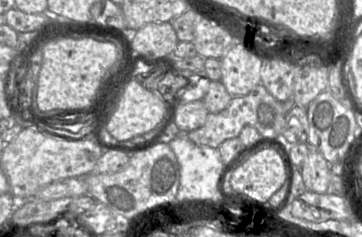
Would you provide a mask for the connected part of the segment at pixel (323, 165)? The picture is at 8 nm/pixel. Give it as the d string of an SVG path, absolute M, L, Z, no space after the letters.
M311 149L300 167L306 189L319 194L328 192L332 174L330 165L317 149Z

